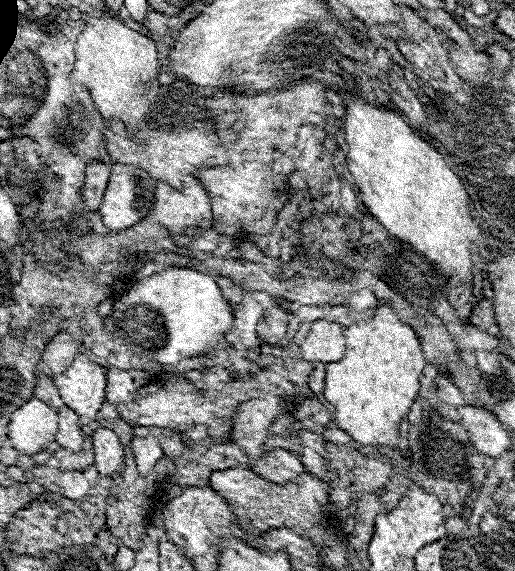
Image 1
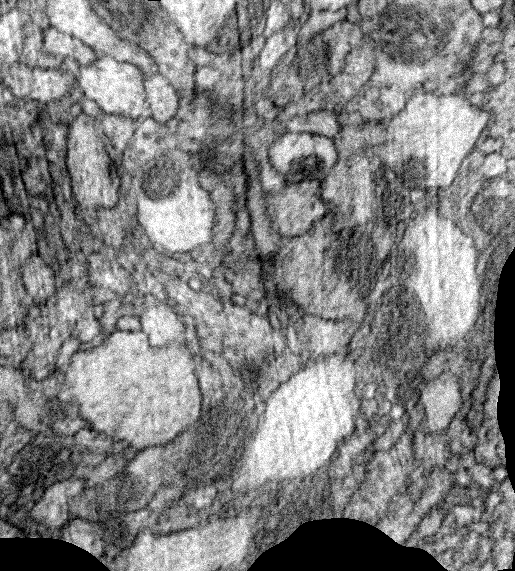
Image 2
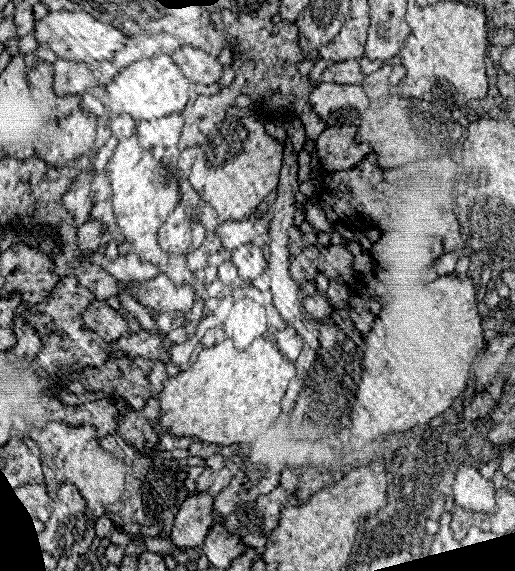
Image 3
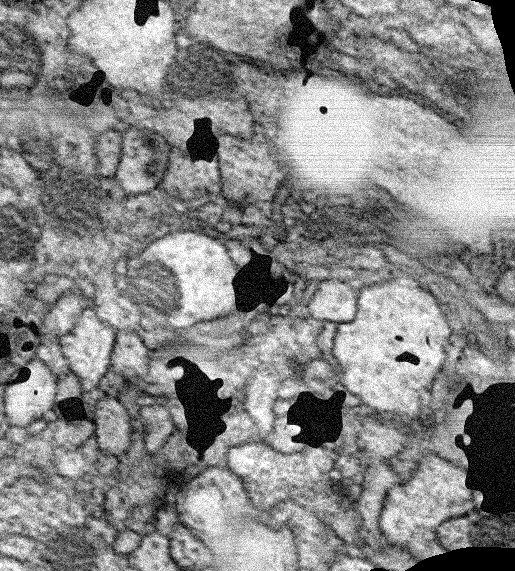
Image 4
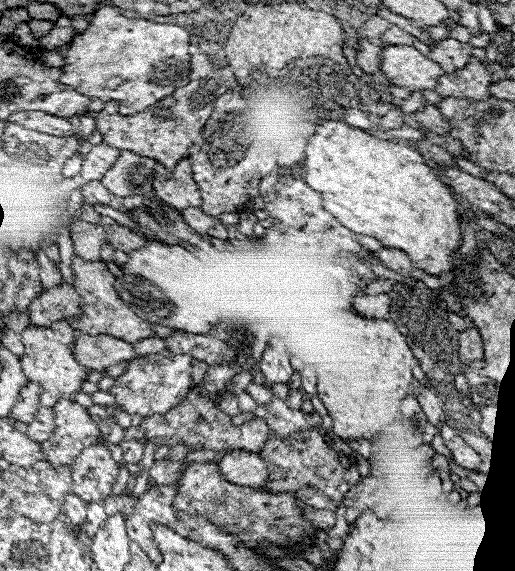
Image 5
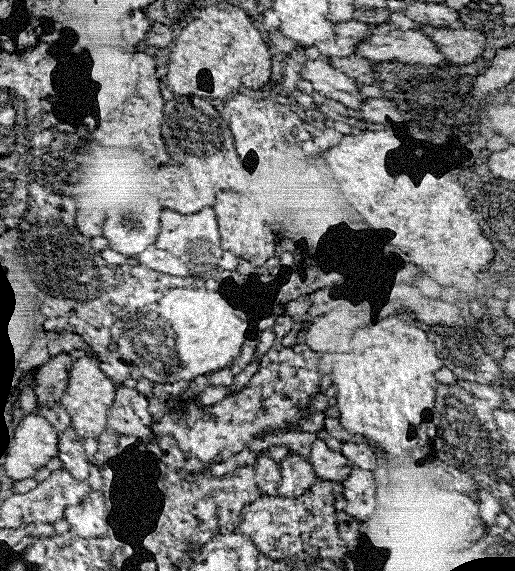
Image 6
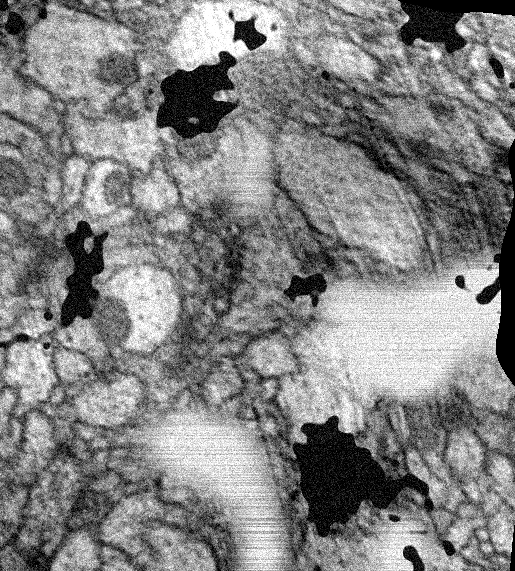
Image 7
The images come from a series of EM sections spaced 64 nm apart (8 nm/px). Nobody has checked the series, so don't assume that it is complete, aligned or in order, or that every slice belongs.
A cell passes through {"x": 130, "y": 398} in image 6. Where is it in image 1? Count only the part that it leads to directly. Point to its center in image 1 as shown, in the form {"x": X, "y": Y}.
{"x": 119, "y": 383}

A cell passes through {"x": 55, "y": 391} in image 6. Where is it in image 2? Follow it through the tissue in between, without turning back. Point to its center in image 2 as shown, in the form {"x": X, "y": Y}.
{"x": 163, "y": 102}

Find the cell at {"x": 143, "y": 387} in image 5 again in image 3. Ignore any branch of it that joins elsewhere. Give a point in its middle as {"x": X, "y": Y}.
{"x": 143, "y": 200}

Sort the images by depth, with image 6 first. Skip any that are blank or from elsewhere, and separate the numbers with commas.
6, 4, 1, 3, 2, 7, 5

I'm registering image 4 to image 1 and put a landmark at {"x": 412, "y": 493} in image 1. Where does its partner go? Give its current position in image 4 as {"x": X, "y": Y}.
{"x": 435, "y": 465}

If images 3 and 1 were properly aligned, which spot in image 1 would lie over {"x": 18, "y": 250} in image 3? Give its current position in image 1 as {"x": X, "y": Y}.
{"x": 168, "y": 513}

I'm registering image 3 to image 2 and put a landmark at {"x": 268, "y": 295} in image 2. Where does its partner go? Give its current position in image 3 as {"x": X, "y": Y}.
{"x": 338, "y": 223}

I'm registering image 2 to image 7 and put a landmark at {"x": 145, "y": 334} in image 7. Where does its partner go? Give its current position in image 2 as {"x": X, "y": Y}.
{"x": 153, "y": 218}

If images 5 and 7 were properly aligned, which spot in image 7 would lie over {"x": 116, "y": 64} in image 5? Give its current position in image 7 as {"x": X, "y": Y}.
{"x": 65, "y": 55}

